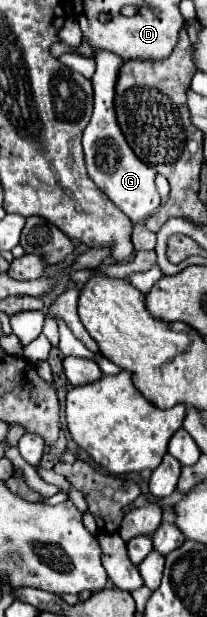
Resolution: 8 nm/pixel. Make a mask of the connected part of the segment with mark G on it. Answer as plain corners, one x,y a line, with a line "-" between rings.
93,50
95,54
95,62
97,62
97,72
91,78
93,82
93,90
95,90
95,110
93,110
93,118
87,124
85,132
83,132
83,150
85,150
85,164
87,164
87,172
89,176
95,180
95,184
107,194
107,198
131,220
132,234
131,240
135,250
153,250
155,248
155,234
149,232
145,226
141,226
141,218
151,216
159,204
159,192
155,188
155,176
157,172
153,172
149,166
145,166
135,152
129,148
119,124
117,124
117,114
115,114
115,86
117,86
117,76
121,70
121,56
113,54
113,52
105,52
105,50

